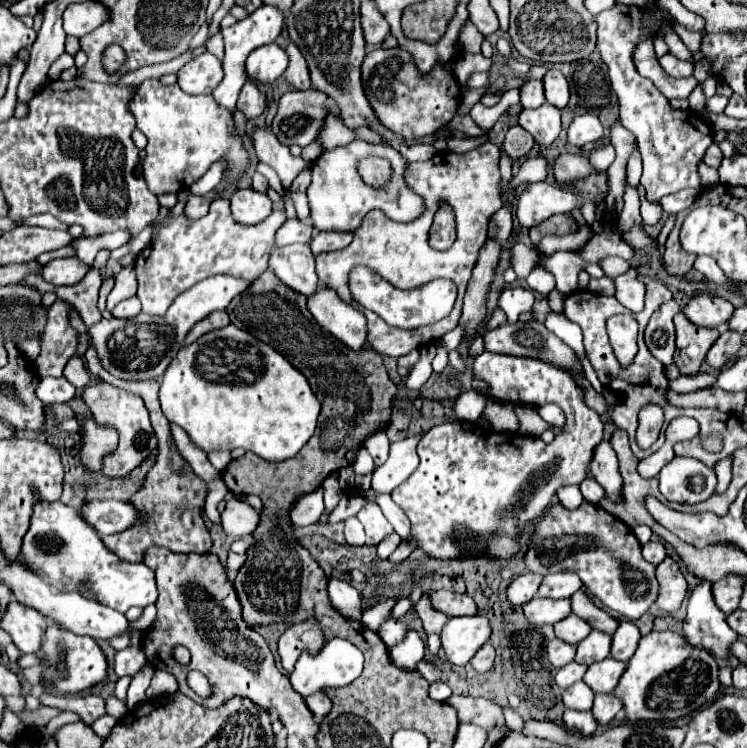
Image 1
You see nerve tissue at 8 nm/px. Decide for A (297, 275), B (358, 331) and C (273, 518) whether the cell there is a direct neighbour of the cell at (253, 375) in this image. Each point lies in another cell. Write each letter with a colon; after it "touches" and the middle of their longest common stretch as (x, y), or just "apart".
A: apart
B: apart
C: touches (302, 375)

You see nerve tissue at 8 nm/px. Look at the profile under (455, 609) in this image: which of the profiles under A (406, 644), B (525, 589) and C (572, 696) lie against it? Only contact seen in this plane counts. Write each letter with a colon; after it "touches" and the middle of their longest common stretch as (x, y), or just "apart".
A: apart
B: apart
C: apart

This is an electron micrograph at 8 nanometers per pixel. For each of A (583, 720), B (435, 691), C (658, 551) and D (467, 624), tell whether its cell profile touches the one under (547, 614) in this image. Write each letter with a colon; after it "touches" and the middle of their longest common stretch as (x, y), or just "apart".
A: apart
B: apart
C: apart
D: apart

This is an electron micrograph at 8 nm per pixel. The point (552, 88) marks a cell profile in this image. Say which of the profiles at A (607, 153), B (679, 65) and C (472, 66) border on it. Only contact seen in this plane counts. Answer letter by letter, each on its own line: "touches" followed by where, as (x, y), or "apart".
A: apart
B: apart
C: apart

